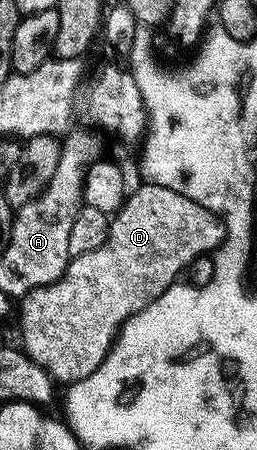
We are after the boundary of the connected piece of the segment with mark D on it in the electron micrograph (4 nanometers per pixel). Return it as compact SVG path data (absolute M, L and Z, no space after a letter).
M141 183L127 193L123 207L111 217L108 237L98 250L90 254L71 257L68 269L53 282L31 288L19 301L20 340L22 351L42 368L57 385L76 384L82 378L94 374L104 361L120 325L129 316L138 314L150 302L157 300L171 284L177 283L176 276L185 271L194 258L213 253L223 239L223 225L219 216L208 211L182 194L164 186Z

